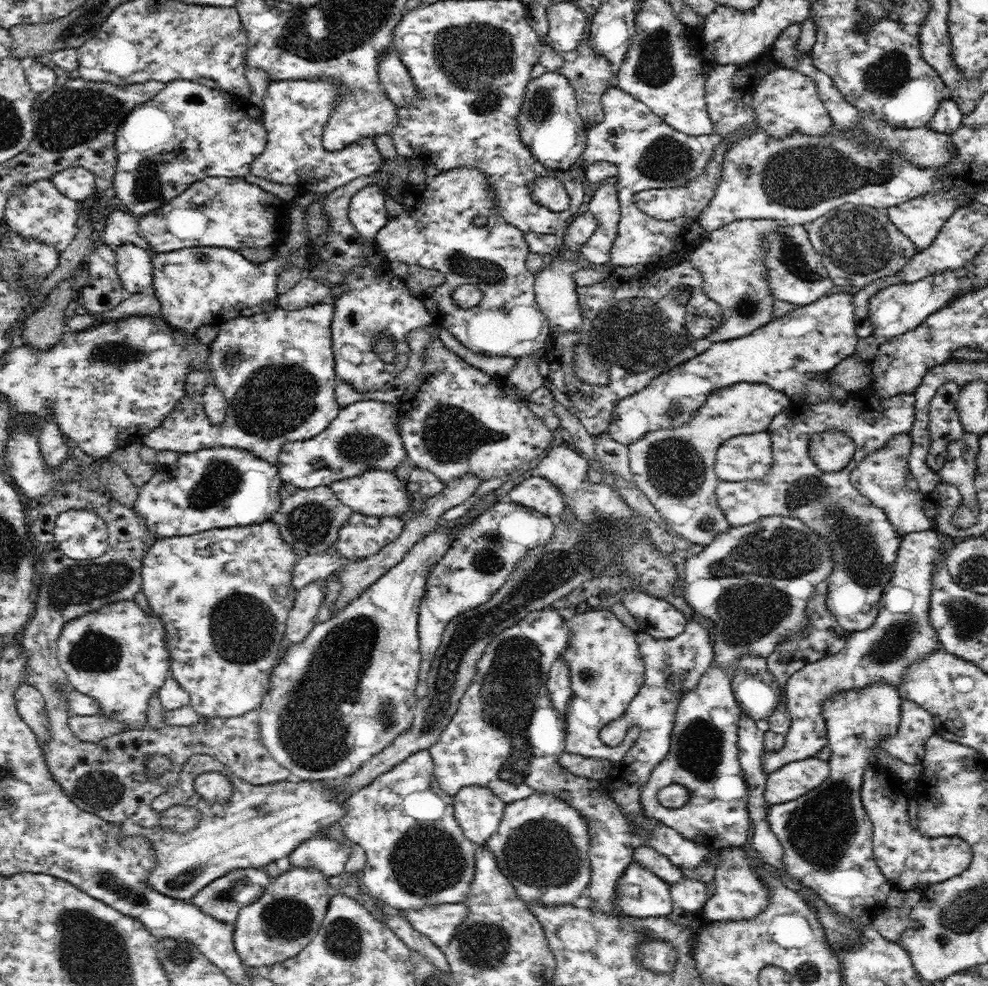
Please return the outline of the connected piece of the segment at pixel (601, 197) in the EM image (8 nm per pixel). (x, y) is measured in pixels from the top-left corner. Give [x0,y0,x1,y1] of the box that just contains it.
[580,182,621,265]

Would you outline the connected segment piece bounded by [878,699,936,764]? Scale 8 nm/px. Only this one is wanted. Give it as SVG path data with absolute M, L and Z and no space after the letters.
M901 699L901 720L892 736L878 739L878 746L908 764L920 764L924 758L924 742L934 736L933 717L910 700Z

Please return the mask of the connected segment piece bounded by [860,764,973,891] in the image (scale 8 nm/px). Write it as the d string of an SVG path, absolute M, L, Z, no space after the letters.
M878 764L869 765L862 776L860 798L864 810L873 823L873 854L876 864L887 878L891 887L897 891L914 888L924 890L931 884L940 883L966 871L972 860L972 850L966 839L956 836L922 836L908 821L908 801L904 780Z

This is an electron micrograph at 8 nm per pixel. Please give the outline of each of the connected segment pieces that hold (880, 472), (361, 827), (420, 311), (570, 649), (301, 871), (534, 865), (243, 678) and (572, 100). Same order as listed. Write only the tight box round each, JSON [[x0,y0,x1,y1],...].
[[851,434,932,534],[338,749,476,910],[331,265,432,392],[562,609,645,762],[233,867,330,970],[485,792,591,905],[141,521,298,718],[518,70,589,172]]

